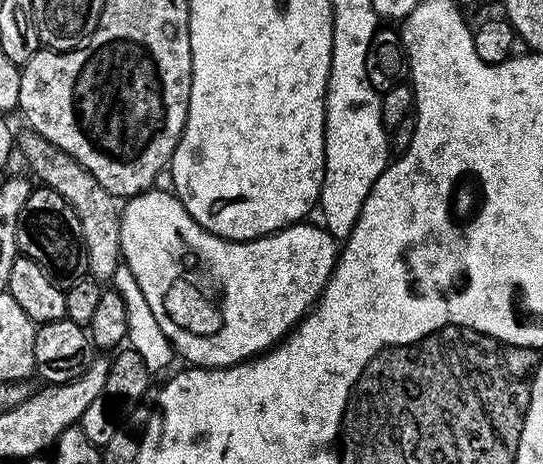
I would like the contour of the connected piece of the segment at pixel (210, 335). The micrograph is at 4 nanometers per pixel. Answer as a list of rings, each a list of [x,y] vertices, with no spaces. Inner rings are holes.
[[[156,191],[139,192],[137,196],[131,197],[123,205],[120,214],[120,254],[123,263],[128,264],[134,278],[137,279],[138,289],[142,290],[142,294],[145,295],[146,303],[150,306],[150,311],[154,314],[154,319],[158,322],[165,338],[175,349],[175,355],[180,358],[185,356],[189,365],[198,368],[228,368],[231,364],[240,364],[244,360],[259,357],[268,349],[276,347],[312,311],[316,301],[320,299],[320,295],[324,292],[326,282],[336,265],[338,242],[335,238],[332,237],[327,228],[319,223],[316,223],[316,225],[301,222],[290,224],[287,228],[280,229],[279,232],[271,232],[269,236],[259,236],[257,240],[224,240],[221,236],[215,236],[213,232],[204,229],[189,214],[182,201],[171,191]]]

